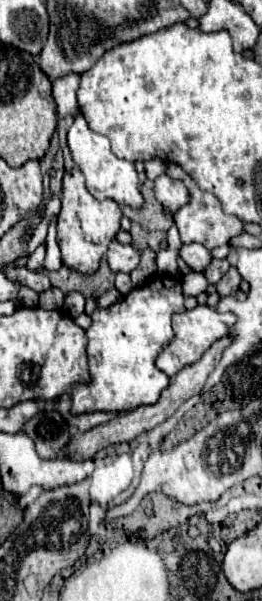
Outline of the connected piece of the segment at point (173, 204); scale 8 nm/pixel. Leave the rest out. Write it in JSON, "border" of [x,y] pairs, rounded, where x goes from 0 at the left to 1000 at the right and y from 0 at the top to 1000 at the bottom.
{"border":[[[615,291],[592,298],[592,331],[660,358],[676,348],[714,341],[729,328],[698,301]]]}

